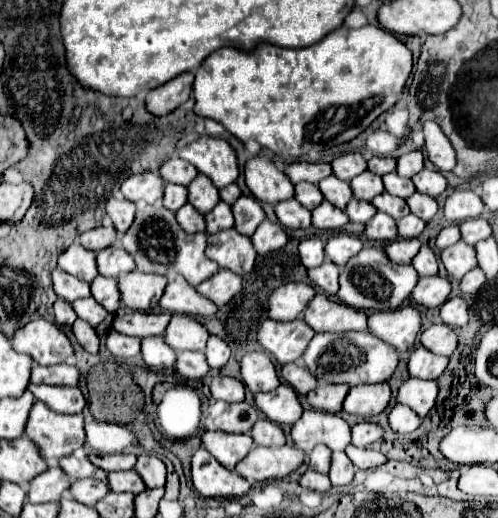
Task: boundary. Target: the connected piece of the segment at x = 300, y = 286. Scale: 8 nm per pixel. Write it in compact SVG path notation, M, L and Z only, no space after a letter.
M285 283L277 287L267 301L267 317L273 321L293 321L301 317L315 289L307 283Z

